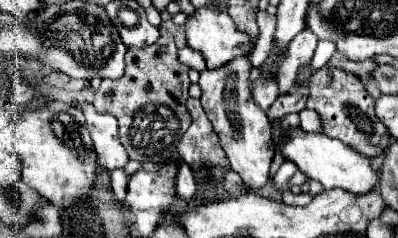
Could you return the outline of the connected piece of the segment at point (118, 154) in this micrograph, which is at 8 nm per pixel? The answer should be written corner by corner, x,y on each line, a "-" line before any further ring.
85,104
83,108
87,128
91,130
95,150
97,150
97,160
105,170
115,170
115,168
125,168
129,162
129,156
119,142
119,132
117,132
117,122
111,118
111,114
95,114
95,108

